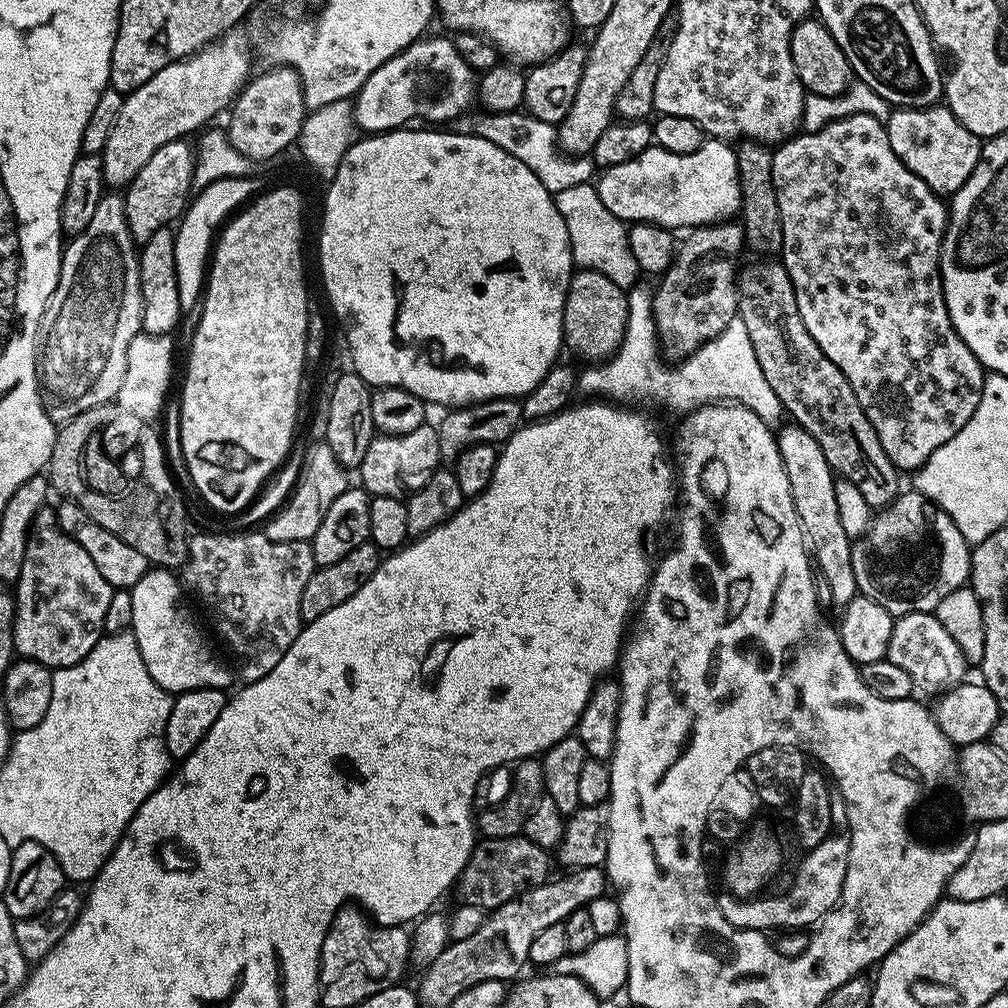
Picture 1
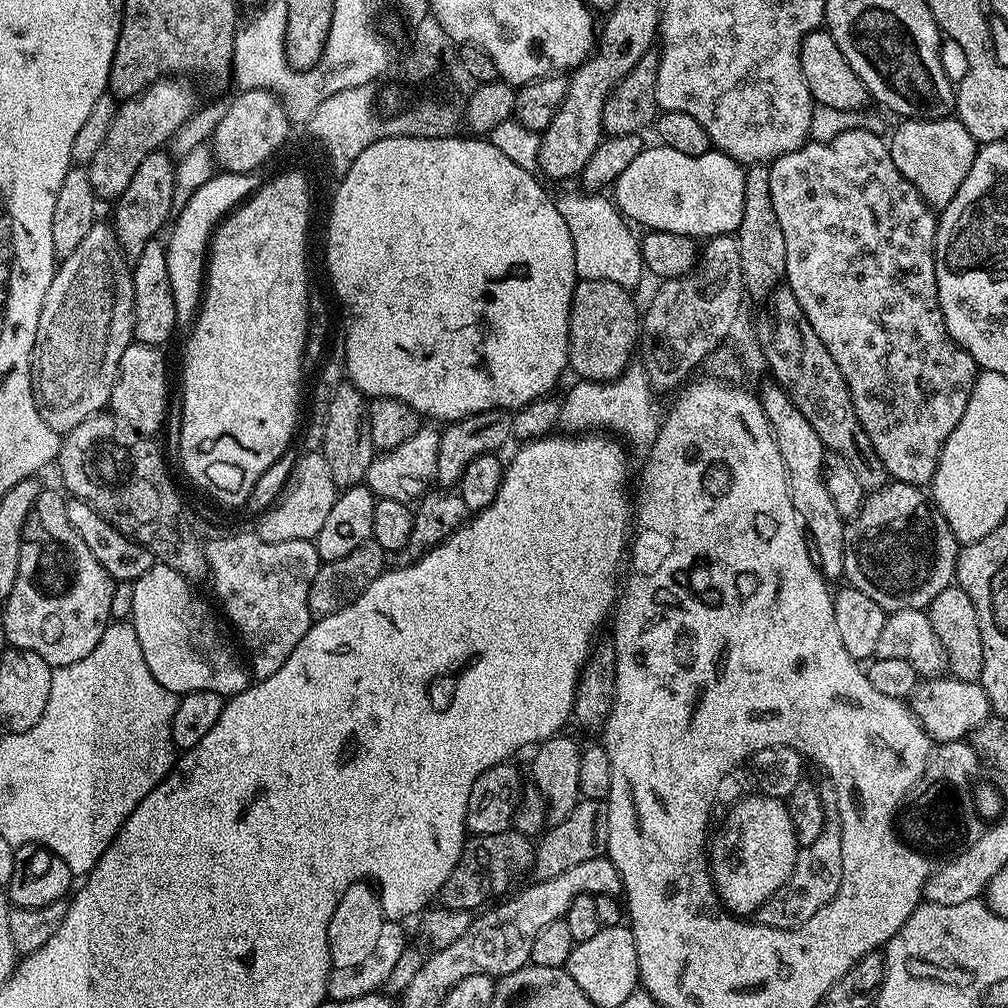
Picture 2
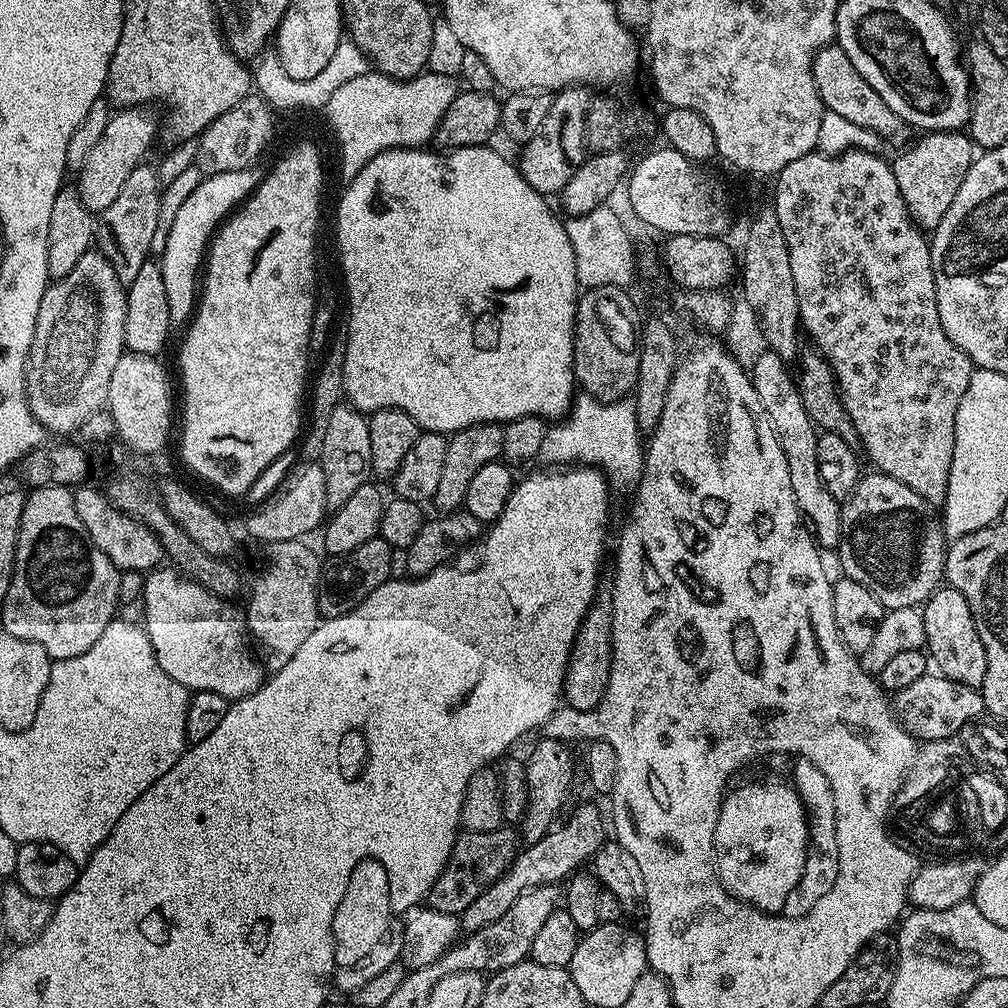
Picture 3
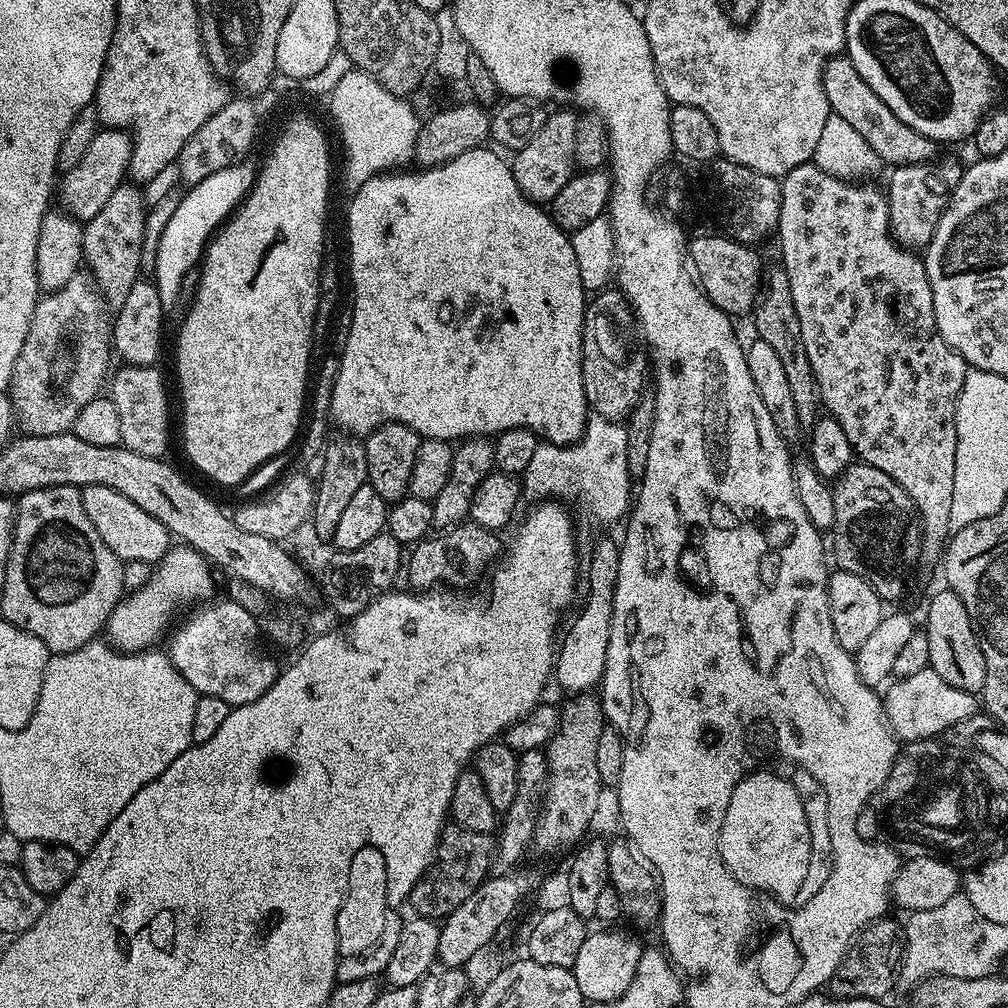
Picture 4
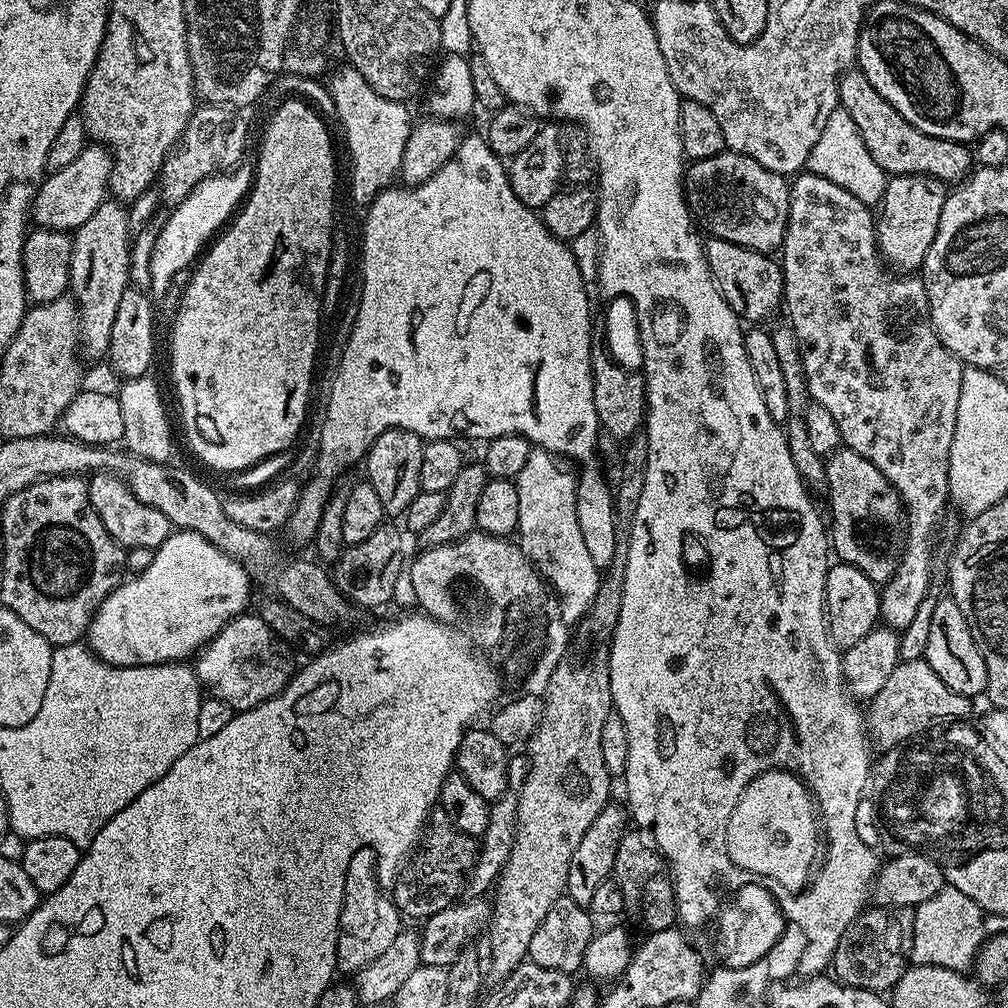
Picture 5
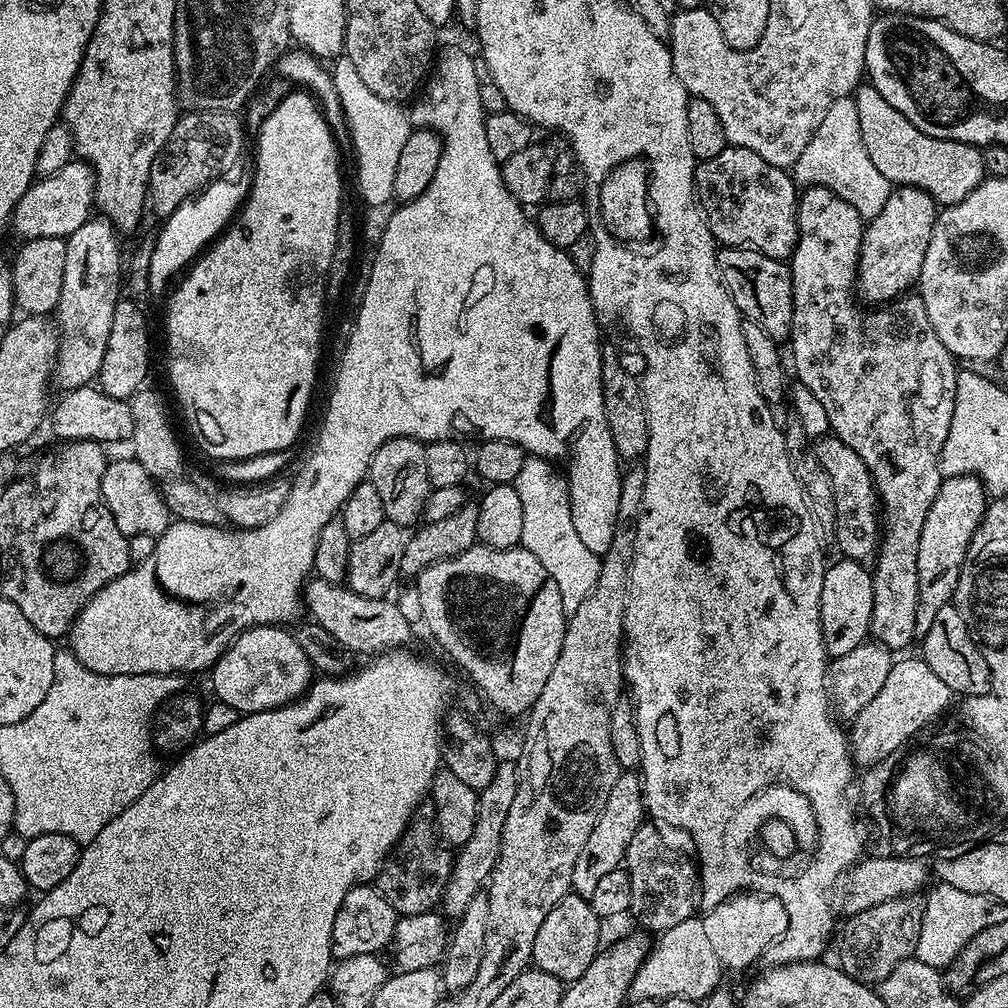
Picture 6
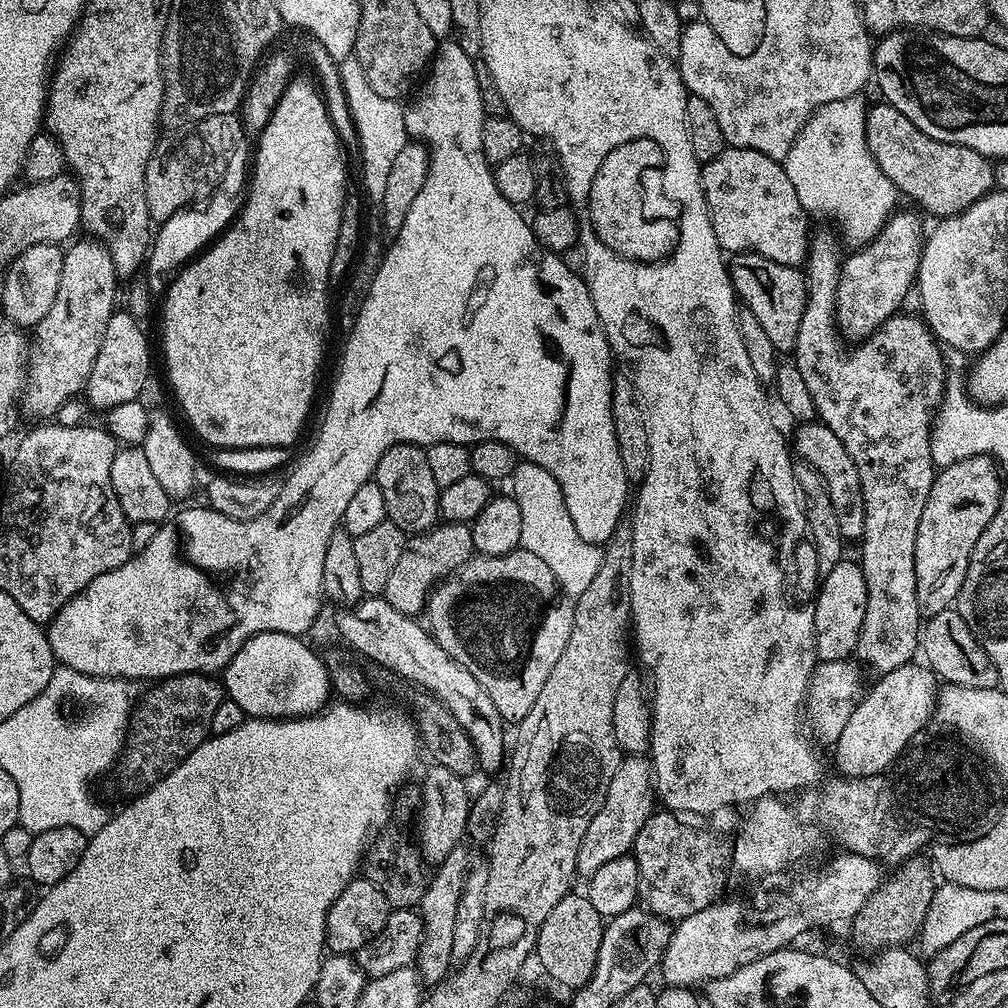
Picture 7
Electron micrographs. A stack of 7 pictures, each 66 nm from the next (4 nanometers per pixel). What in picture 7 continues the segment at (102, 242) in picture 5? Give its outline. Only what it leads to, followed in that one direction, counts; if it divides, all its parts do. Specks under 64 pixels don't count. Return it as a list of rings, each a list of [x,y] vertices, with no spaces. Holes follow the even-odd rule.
[[[95,238],[83,239],[77,239],[67,245],[62,262],[62,279],[58,281],[58,294],[54,298],[54,306],[50,306],[50,314],[42,318],[42,322],[36,325],[30,336],[26,387],[18,401],[18,408],[23,415],[25,412],[26,415],[33,416],[33,421],[36,422],[44,422],[55,417],[64,403],[83,393],[84,383],[90,378],[90,370],[94,368],[94,358],[98,358],[98,346],[102,346],[102,334],[106,334],[106,322],[110,322],[118,304],[118,277],[107,248]]]

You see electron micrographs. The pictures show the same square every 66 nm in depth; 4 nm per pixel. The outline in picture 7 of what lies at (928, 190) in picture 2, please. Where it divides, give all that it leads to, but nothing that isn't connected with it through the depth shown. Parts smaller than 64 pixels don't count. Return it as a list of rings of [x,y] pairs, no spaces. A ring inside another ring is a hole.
[[[893,212],[871,242],[843,257],[836,291],[836,326],[845,341],[859,342],[877,332],[890,317],[903,309],[900,307],[908,291],[913,291],[920,265],[920,250],[926,239],[921,213],[916,212]]]

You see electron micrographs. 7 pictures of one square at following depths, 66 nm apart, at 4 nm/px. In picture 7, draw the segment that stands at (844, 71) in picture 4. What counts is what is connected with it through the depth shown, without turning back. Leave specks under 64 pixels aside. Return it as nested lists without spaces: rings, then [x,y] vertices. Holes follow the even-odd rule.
[[[887,102],[872,104],[866,118],[866,142],[870,146],[870,154],[874,154],[874,162],[890,178],[897,193],[909,196],[925,213],[943,218],[953,216],[978,202],[993,191],[993,161],[987,156],[978,154],[978,150],[970,150],[966,146],[958,146],[950,142],[938,142],[938,138],[930,138],[922,134],[902,114],[902,110],[894,110]]]

